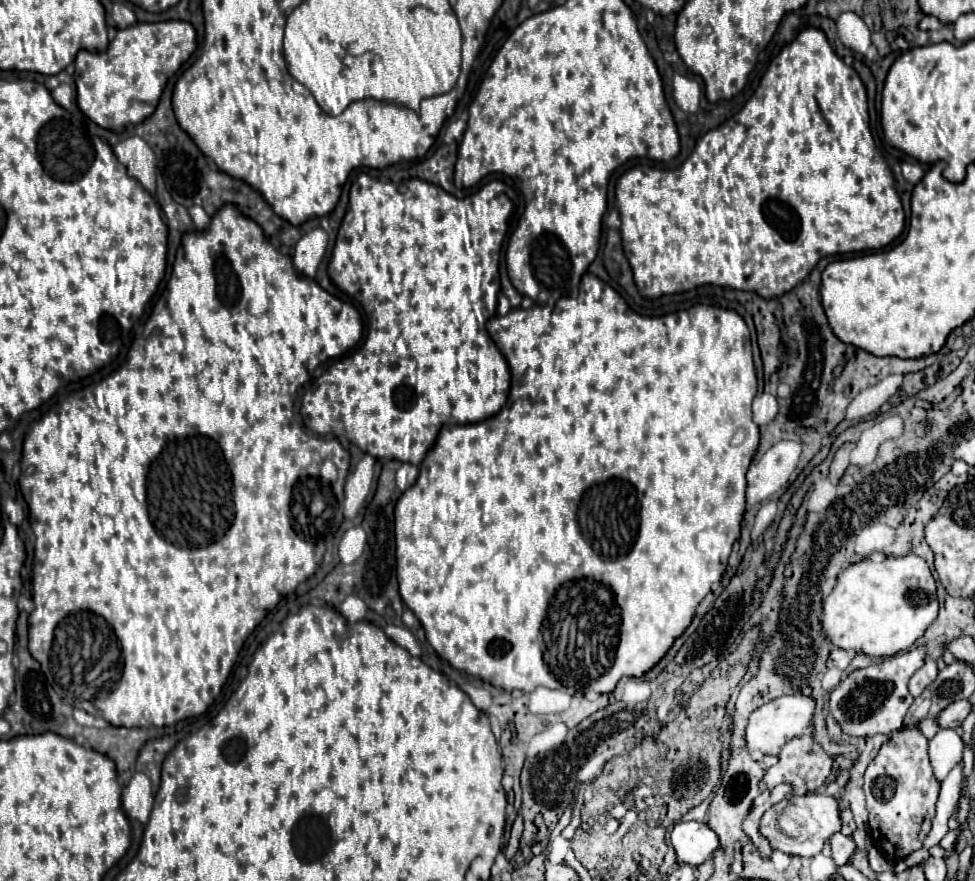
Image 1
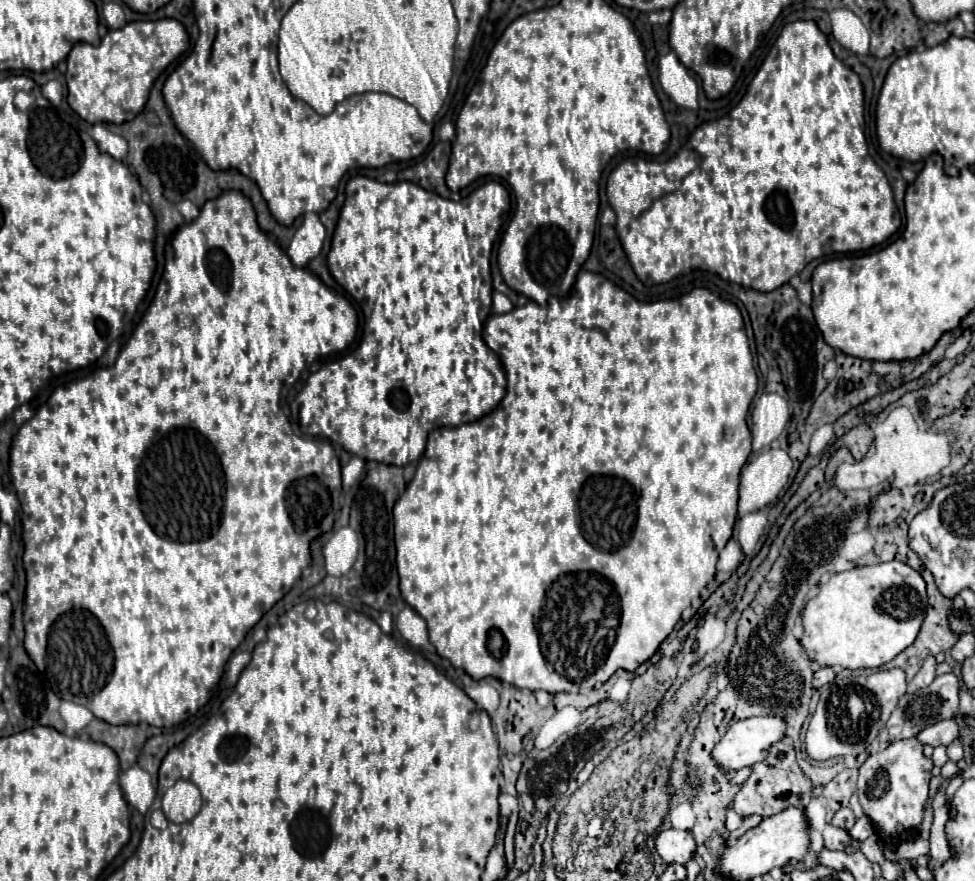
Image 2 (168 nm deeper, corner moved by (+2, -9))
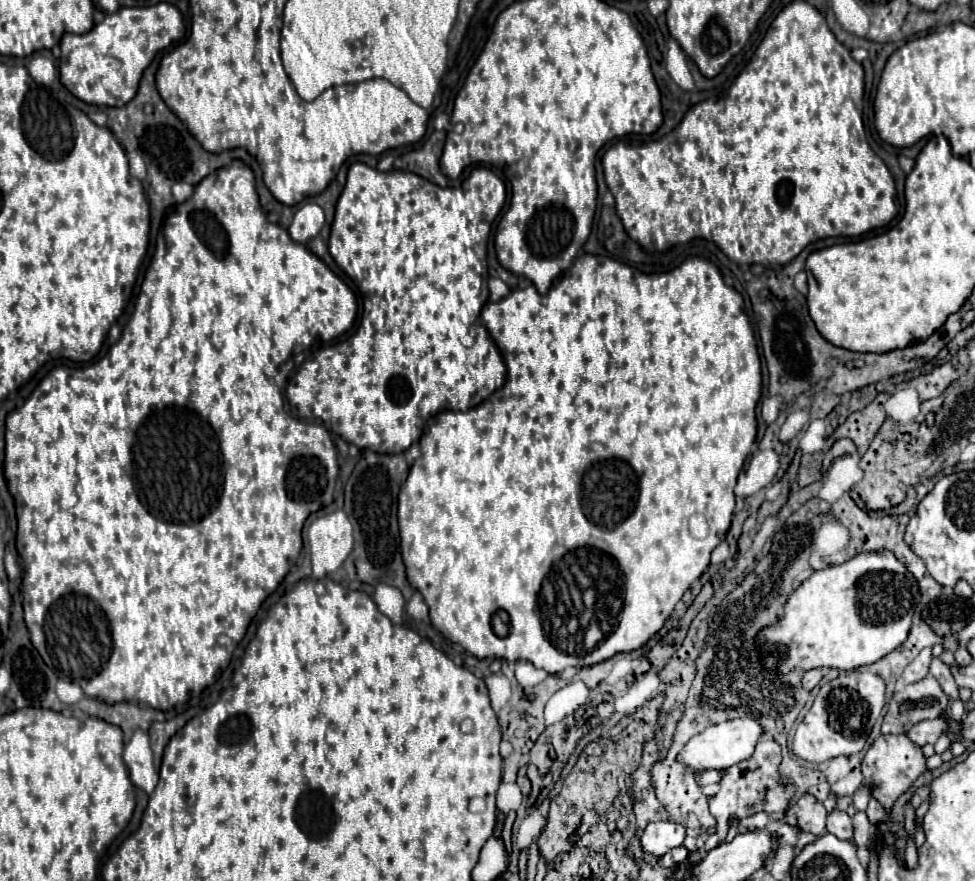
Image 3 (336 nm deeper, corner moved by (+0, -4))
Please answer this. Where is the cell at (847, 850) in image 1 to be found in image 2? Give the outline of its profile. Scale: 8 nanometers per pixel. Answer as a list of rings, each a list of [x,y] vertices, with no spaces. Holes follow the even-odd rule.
[[[828,824],[824,830],[822,830],[822,836],[824,836],[824,846],[828,850],[844,850],[848,844],[852,844],[850,836],[846,830],[842,828],[836,828],[832,824]]]

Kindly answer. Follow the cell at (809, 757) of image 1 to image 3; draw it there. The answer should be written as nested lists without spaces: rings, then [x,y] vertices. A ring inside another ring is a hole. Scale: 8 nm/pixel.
[[[760,739],[754,755],[742,763],[736,763],[730,769],[724,769],[720,779],[720,791],[710,797],[710,813],[716,819],[716,832],[708,837],[704,848],[708,852],[718,845],[718,839],[724,839],[728,829],[738,825],[740,819],[746,819],[758,811],[766,811],[768,815],[784,815],[788,801],[794,793],[792,785],[782,787],[778,783],[778,765],[780,765],[780,745],[774,739]]]

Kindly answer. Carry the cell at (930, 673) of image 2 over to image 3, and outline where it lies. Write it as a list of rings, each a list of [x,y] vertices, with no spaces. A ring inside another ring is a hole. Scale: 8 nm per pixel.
[[[926,647],[918,653],[918,657],[906,667],[906,671],[902,673],[902,679],[904,683],[916,683],[920,679],[924,679],[928,675],[928,667],[930,667],[930,661],[932,661],[932,649]]]

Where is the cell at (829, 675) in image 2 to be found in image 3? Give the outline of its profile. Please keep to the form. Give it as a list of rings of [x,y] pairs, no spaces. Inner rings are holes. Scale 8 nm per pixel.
[[[810,669],[810,671],[806,671],[806,673],[802,675],[802,687],[804,687],[806,691],[812,691],[812,689],[820,683],[822,677],[824,677],[824,675],[822,675],[822,669]]]

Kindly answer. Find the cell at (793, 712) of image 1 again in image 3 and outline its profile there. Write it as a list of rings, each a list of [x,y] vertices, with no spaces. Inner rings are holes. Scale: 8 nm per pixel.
[[[734,719],[726,723],[718,723],[708,727],[706,731],[694,735],[678,753],[678,761],[688,765],[694,771],[706,771],[706,769],[726,769],[732,767],[744,759],[750,759],[754,753],[754,747],[762,735],[762,727],[754,719]]]

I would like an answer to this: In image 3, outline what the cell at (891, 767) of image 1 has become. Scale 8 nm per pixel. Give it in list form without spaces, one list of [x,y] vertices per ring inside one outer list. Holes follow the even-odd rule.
[[[880,735],[872,747],[868,749],[864,761],[862,761],[862,773],[864,783],[876,783],[878,789],[872,791],[872,797],[880,801],[886,813],[890,813],[890,807],[894,801],[910,789],[910,785],[926,771],[926,759],[922,755],[922,749],[914,745],[906,735]]]

